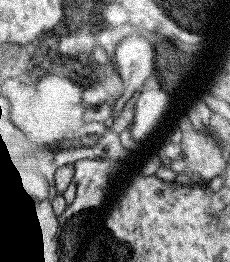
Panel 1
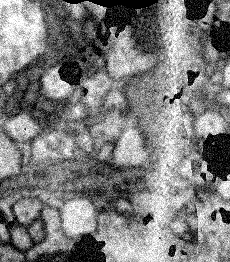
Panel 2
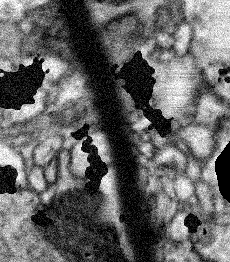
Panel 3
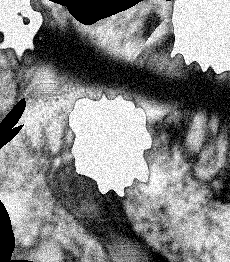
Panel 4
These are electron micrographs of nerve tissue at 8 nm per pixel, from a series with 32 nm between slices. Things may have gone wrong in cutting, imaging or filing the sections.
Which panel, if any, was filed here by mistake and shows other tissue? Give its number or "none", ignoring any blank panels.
none

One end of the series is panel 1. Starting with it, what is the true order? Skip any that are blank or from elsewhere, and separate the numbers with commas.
1, 2, 3, 4

